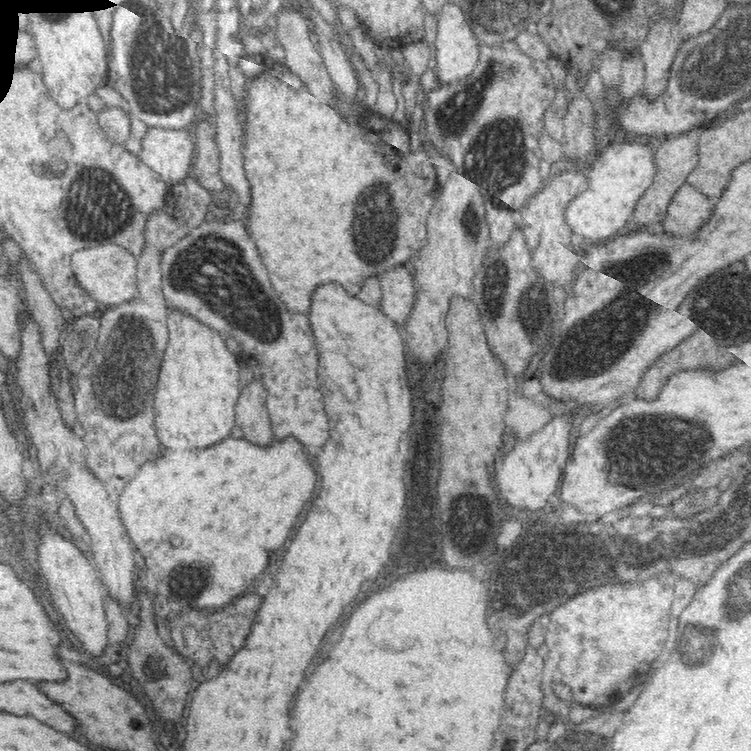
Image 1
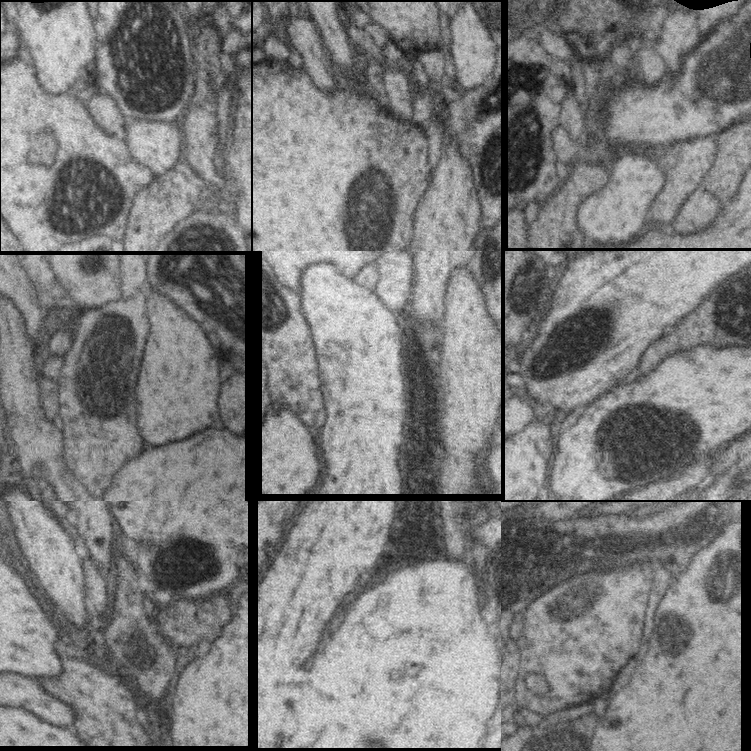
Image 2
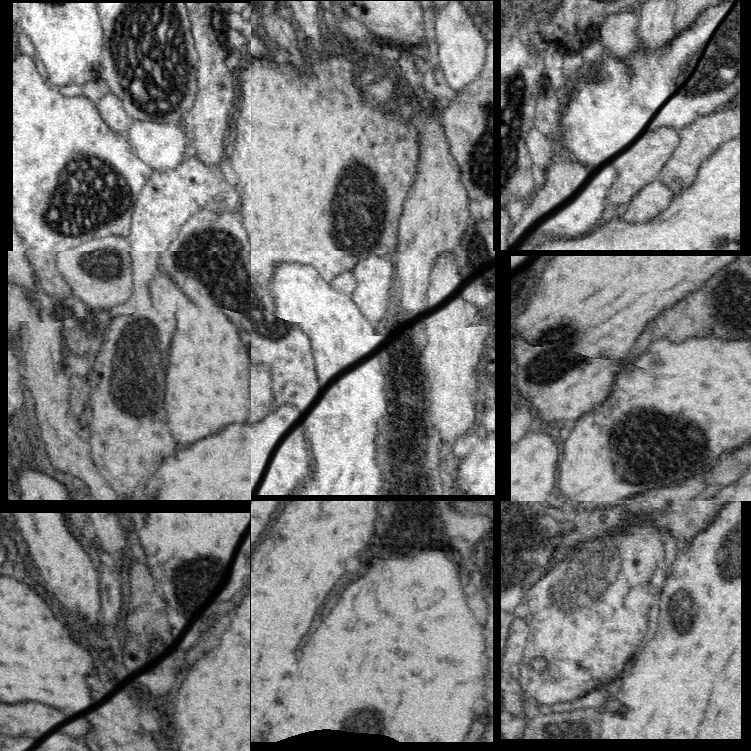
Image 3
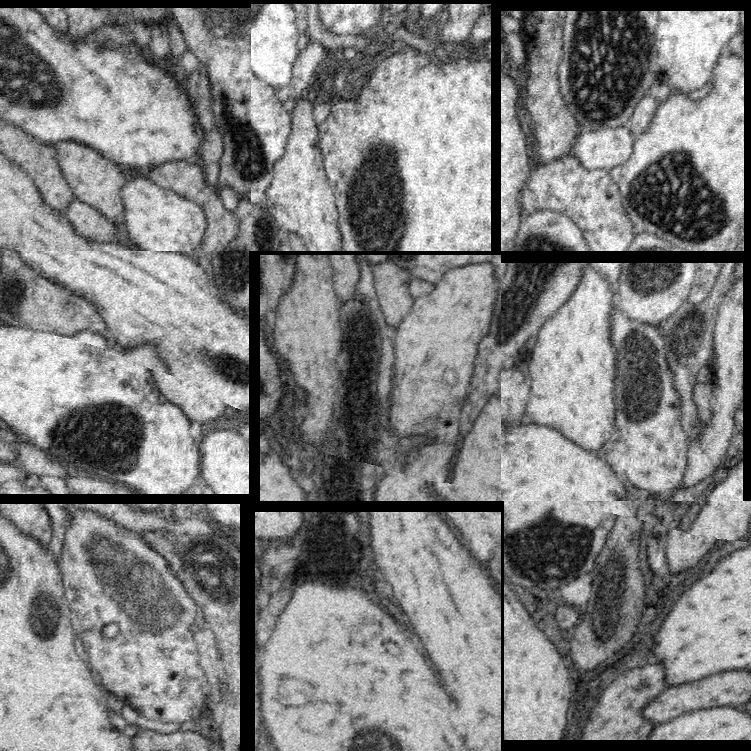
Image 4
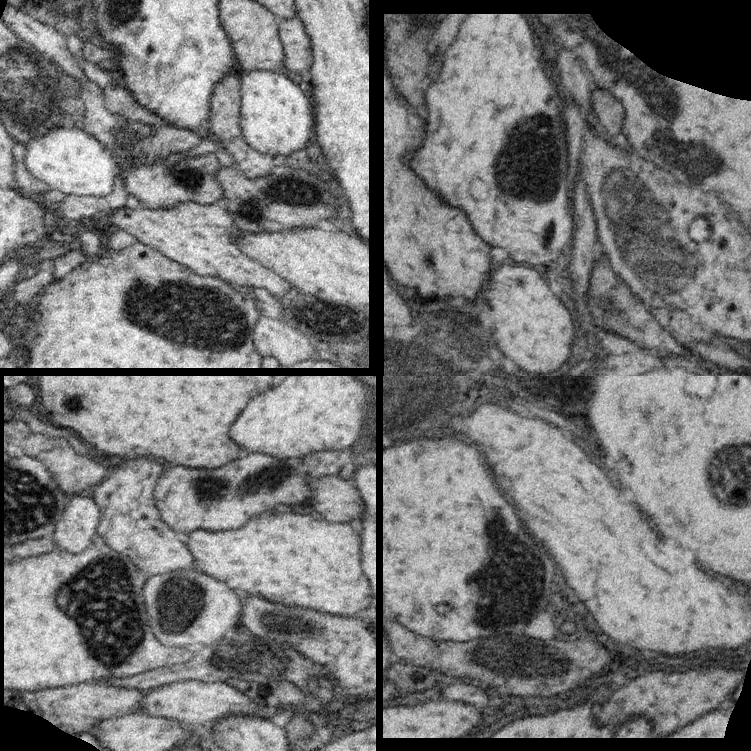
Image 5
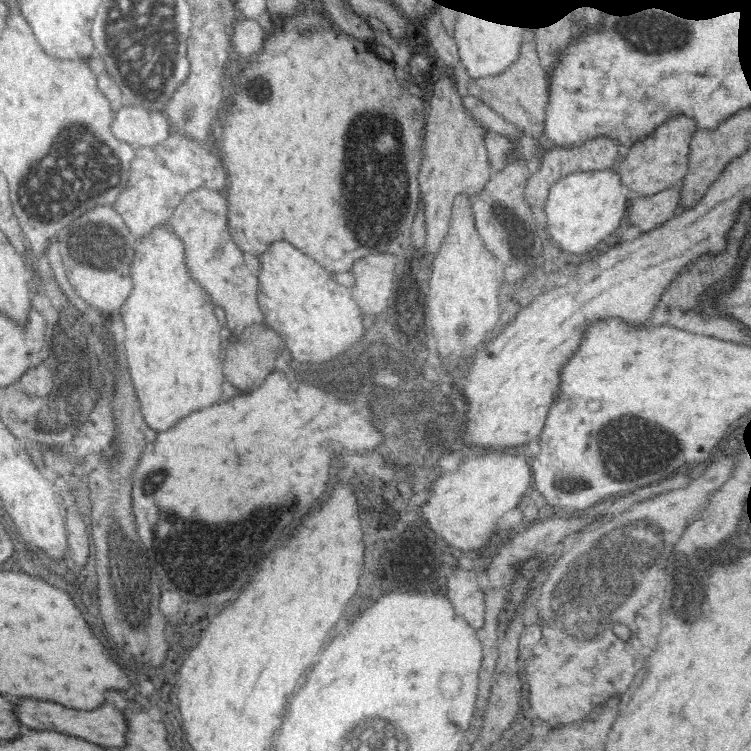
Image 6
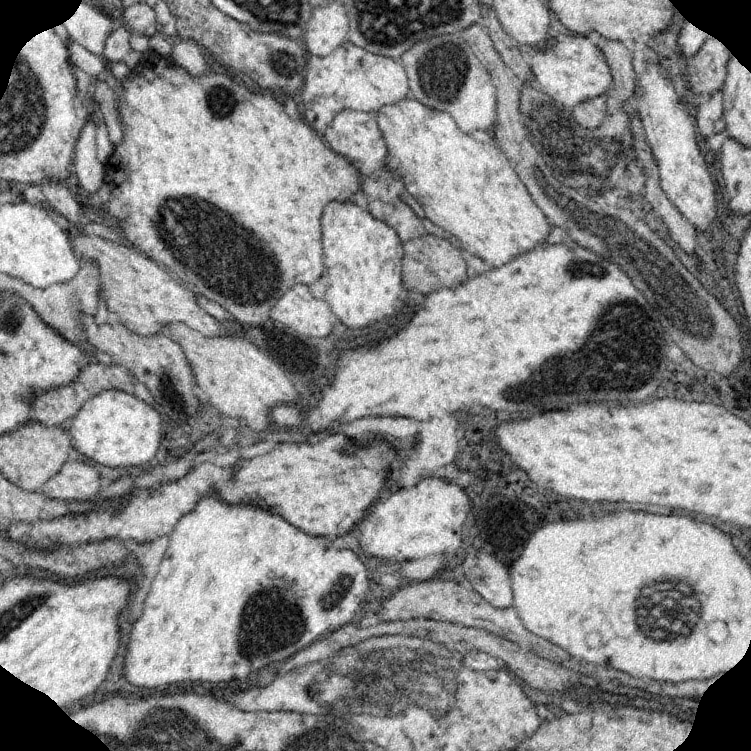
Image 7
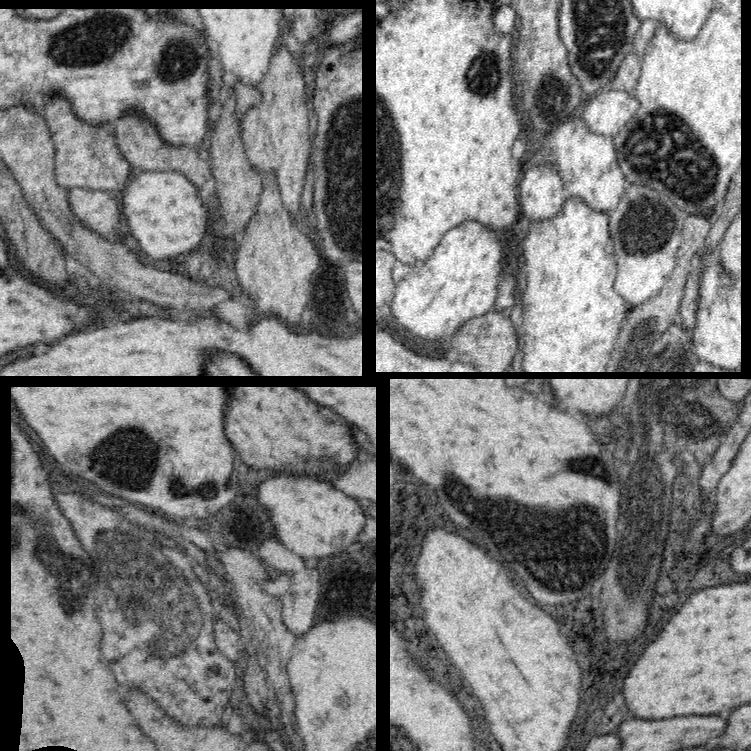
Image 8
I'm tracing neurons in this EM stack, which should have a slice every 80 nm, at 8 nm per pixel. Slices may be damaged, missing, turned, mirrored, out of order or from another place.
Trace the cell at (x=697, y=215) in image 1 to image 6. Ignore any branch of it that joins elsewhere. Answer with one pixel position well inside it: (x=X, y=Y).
(x=647, y=214)

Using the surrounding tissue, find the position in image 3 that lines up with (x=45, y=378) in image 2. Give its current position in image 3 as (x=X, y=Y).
(x=75, y=378)

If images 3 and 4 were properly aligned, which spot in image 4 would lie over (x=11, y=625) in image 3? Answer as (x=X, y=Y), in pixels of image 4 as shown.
(x=749, y=592)

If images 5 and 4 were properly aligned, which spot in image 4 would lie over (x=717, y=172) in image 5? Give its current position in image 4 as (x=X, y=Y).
(x=49, y=630)

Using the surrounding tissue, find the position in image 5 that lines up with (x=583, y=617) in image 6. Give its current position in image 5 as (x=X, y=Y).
(x=676, y=262)

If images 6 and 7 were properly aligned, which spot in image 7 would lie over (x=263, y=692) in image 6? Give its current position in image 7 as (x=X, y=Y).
(x=692, y=485)

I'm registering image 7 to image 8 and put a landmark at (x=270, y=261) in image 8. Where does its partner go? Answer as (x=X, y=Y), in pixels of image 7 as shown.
(x=222, y=370)

